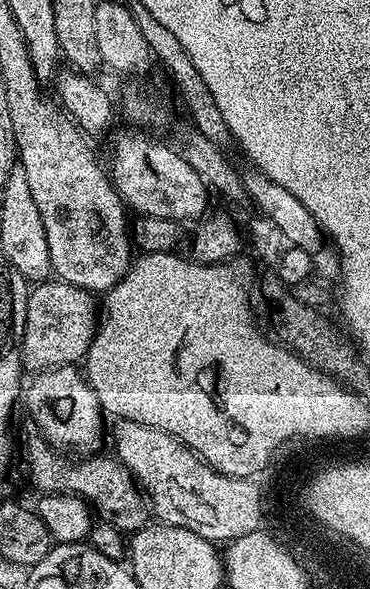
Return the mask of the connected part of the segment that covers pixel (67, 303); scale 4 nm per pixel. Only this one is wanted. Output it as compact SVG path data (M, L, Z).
M47 279L35 284L28 295L28 311L24 315L24 335L22 336L22 368L31 374L45 373L48 369L57 369L63 365L71 364L70 357L85 358L86 348L94 338L96 322L100 317L100 309L96 304L95 294L89 289L81 289L75 285L69 285L67 281Z

